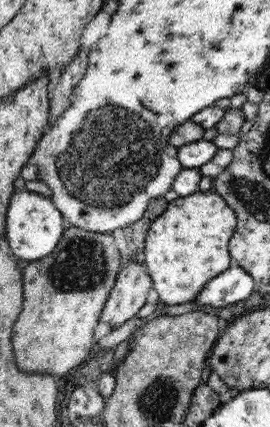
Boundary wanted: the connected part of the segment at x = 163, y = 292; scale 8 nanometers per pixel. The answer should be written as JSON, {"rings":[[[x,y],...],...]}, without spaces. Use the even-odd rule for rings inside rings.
{"rings":[[[212,189],[178,197],[168,204],[167,211],[148,230],[143,253],[152,287],[162,303],[179,305],[194,301],[213,277],[231,267],[229,244],[235,225],[239,225],[239,219],[235,219],[232,206]]]}

